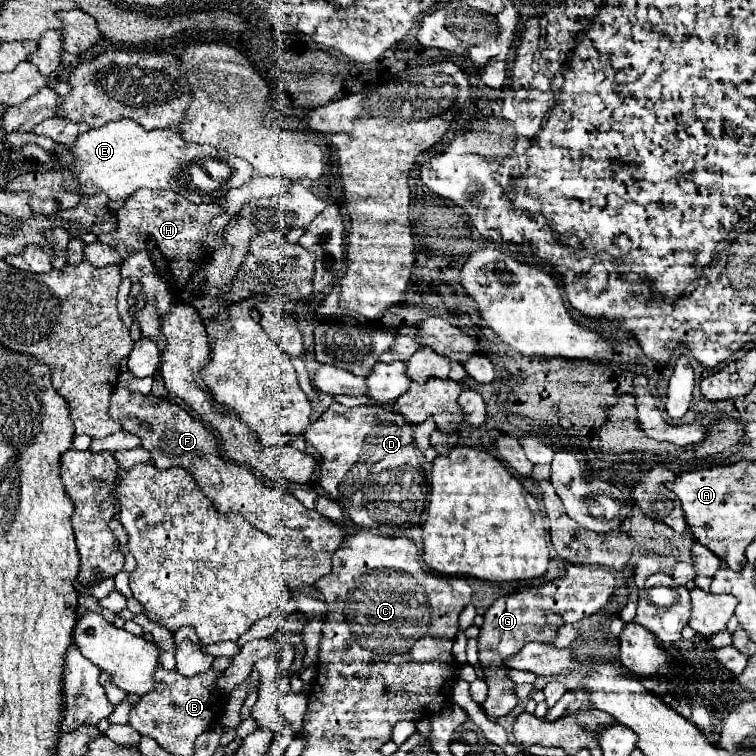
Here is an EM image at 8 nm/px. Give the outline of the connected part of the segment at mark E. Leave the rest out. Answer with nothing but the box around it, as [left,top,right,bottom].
[61,118,253,204]

